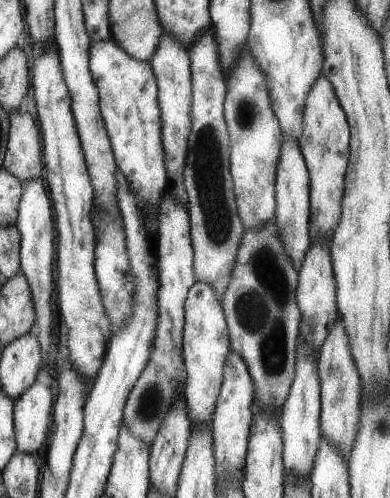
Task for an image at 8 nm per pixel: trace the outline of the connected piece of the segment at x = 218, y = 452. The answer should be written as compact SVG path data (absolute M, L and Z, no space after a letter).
M229 349L223 364L223 378L221 388L217 394L213 416L211 416L211 432L213 435L213 460L215 460L215 480L221 482L221 478L227 476L242 476L247 452L247 438L249 438L249 426L253 418L251 407L253 406L253 382L243 358L233 349Z

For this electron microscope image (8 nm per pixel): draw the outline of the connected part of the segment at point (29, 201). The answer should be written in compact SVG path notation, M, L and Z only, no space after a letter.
M31 178L22 185L21 200L17 207L17 218L14 224L20 234L20 271L29 284L31 291L31 302L34 310L34 318L37 318L37 339L39 342L39 352L41 358L47 356L47 346L49 346L49 328L51 328L51 284L53 284L53 272L51 262L53 262L53 220L51 220L51 203L47 198L43 180Z

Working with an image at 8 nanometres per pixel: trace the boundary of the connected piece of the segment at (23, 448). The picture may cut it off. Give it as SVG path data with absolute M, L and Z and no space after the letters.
M39 380L14 400L12 413L17 452L35 456L46 442L53 401L49 388Z

